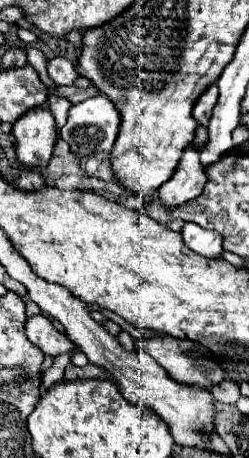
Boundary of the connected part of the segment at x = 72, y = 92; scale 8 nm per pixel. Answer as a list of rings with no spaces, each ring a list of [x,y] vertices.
[[[57,86],[57,90],[49,90],[49,94],[63,96],[63,98],[67,98],[69,102],[77,104],[77,102],[81,102],[81,100],[85,100],[85,98],[97,96],[97,94],[99,94],[99,88],[91,86],[91,88],[87,88],[87,90],[81,90],[81,88],[77,88],[77,86],[63,86],[63,88]]]

